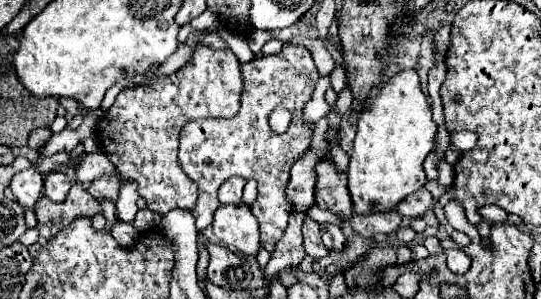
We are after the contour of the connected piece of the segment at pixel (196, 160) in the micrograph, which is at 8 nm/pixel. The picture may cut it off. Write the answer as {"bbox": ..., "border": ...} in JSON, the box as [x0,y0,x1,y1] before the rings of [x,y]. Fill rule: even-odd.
{"bbox":[178,42,318,244],"border":[[[284,42],[278,54],[254,58],[242,64],[242,104],[234,118],[196,118],[186,122],[180,134],[178,160],[182,170],[198,184],[198,200],[192,208],[198,230],[212,224],[212,216],[218,208],[218,186],[226,178],[240,174],[258,182],[258,198],[252,204],[252,214],[260,222],[262,244],[276,244],[284,236],[292,210],[284,196],[284,186],[290,178],[290,166],[310,146],[312,124],[306,126],[300,116],[318,78],[310,50],[306,46]],[[276,106],[284,106],[292,114],[288,130],[278,136],[274,136],[274,130],[268,124],[268,116]]]}

